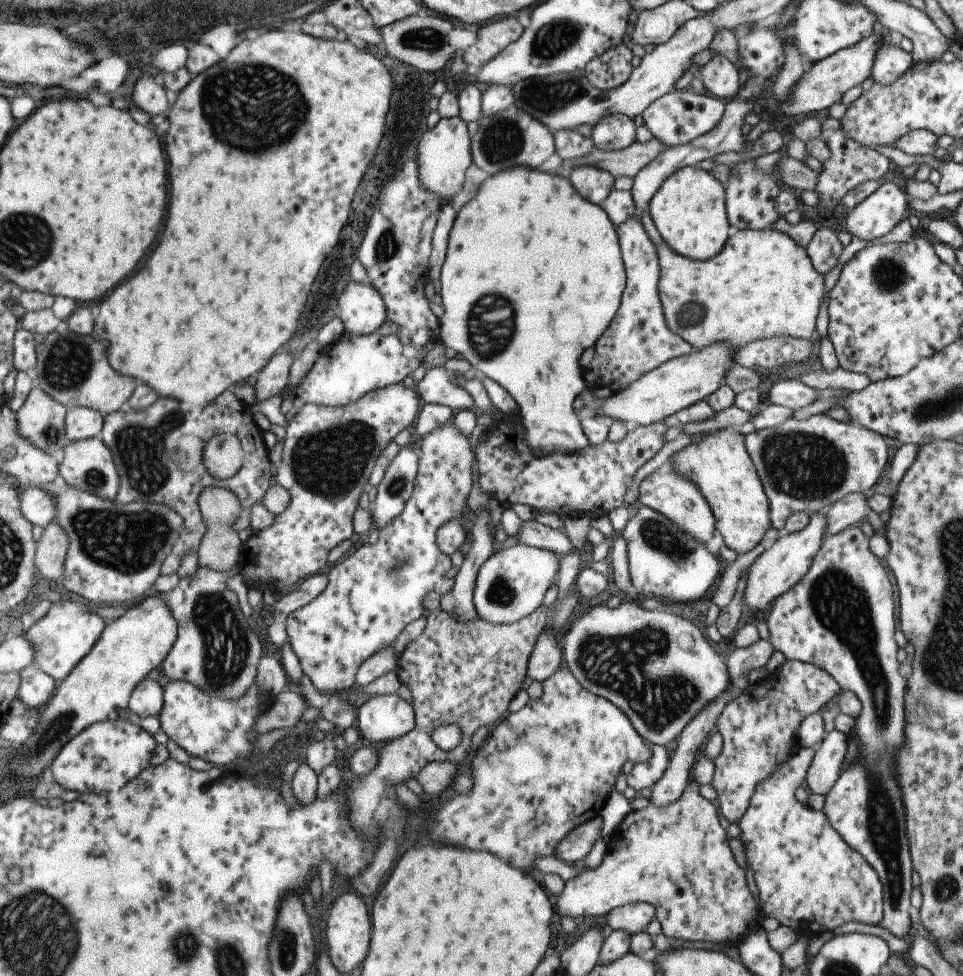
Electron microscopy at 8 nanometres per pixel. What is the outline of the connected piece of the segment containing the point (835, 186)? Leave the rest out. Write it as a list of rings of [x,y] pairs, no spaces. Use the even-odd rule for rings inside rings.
[[[821,118],[820,125],[819,136],[829,148],[829,160],[821,163],[821,170],[817,174],[814,191],[819,194],[819,202],[817,202],[816,207],[819,210],[831,210],[835,209],[846,192],[849,192],[858,184],[868,180],[879,180],[889,170],[889,159],[878,154],[871,147],[861,146],[859,142],[851,140],[849,134],[845,134],[841,130],[839,120],[835,118]]]

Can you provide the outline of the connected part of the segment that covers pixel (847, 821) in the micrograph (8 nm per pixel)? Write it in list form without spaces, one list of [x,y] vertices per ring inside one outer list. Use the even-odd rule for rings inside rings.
[[[853,525],[847,527],[842,531],[836,532],[832,535],[827,535],[823,538],[819,550],[813,557],[809,570],[795,583],[789,590],[780,594],[776,599],[772,600],[769,605],[769,612],[767,612],[767,619],[765,620],[768,628],[768,641],[773,645],[775,651],[779,651],[786,660],[803,661],[814,664],[822,668],[837,682],[841,691],[851,691],[859,699],[861,710],[854,719],[854,731],[852,734],[858,743],[858,750],[860,757],[857,757],[844,771],[838,774],[833,786],[829,792],[824,796],[824,803],[822,807],[823,814],[827,817],[829,824],[838,832],[838,835],[845,841],[845,844],[852,848],[856,853],[859,853],[875,871],[879,877],[882,886],[882,917],[878,922],[881,928],[885,928],[889,934],[897,936],[897,938],[909,938],[911,929],[911,921],[909,921],[909,892],[911,892],[911,870],[912,864],[910,861],[910,854],[908,851],[908,842],[906,837],[906,822],[904,819],[904,810],[902,807],[902,796],[900,795],[900,788],[896,781],[896,758],[898,750],[897,745],[904,742],[904,726],[906,718],[904,715],[904,692],[906,691],[906,678],[901,676],[898,671],[899,662],[895,657],[898,646],[894,641],[895,629],[895,602],[893,602],[893,590],[891,590],[891,582],[885,574],[885,568],[879,564],[879,560],[875,555],[872,555],[868,549],[868,538],[865,537],[858,526]]]

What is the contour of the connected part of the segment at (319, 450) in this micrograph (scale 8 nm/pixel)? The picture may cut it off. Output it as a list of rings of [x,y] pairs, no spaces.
[[[397,383],[372,390],[354,403],[340,407],[305,403],[289,413],[281,444],[281,461],[273,471],[273,482],[288,492],[288,505],[283,512],[275,515],[274,523],[269,528],[253,533],[242,543],[236,564],[247,588],[277,587],[280,591],[291,590],[288,587],[298,580],[317,573],[334,546],[346,538],[354,539],[352,514],[358,508],[361,492],[368,486],[368,476],[375,459],[398,432],[406,427],[412,428],[418,413],[418,399],[415,391]]]

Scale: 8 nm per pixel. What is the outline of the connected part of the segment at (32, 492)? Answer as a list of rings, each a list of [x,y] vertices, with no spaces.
[[[27,487],[18,496],[21,514],[35,526],[45,528],[56,520],[56,500],[45,489]]]

